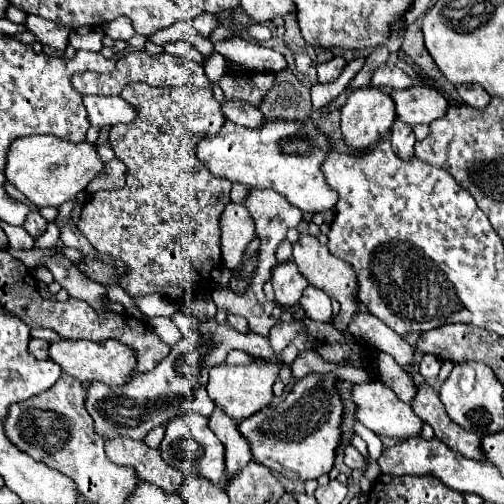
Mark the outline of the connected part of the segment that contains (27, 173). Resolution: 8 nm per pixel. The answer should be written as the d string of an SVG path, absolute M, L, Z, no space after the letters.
M29 135L15 139L9 155L5 175L19 191L23 191L39 209L41 207L59 207L61 203L73 199L81 193L89 181L101 175L105 169L97 147L93 143L65 141L55 135Z

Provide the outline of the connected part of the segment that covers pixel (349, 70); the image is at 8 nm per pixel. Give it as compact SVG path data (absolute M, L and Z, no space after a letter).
M353 59L353 61L347 63L343 73L335 81L331 81L331 83L315 83L309 89L311 91L312 111L331 103L331 101L335 101L345 91L345 87L355 77L355 73L363 67L363 63L365 63L365 59Z

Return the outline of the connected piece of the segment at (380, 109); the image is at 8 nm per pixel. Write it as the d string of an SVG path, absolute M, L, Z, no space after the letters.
M377 87L353 89L341 107L343 139L355 149L367 149L381 139L395 121L395 105L391 95Z

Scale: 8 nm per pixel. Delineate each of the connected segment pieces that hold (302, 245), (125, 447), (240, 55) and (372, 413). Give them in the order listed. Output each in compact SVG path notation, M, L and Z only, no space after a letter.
M301 235L293 243L293 261L297 263L303 277L309 281L309 285L323 289L327 295L331 295L333 299L339 301L341 311L339 311L333 325L335 325L335 329L345 331L349 327L349 323L353 321L353 315L359 313L359 309L357 309L357 281L355 281L355 271L351 269L351 265L347 265L345 261L331 255L329 249L325 245L321 245L313 235Z
M129 437L105 439L105 453L117 465L131 465L141 481L159 485L167 493L179 493L183 473L171 469L157 449L145 445L145 441L131 441Z
M233 37L227 41L217 41L215 51L221 53L229 63L241 65L249 71L281 71L285 69L285 57L269 47L263 47L253 41L245 41L241 37Z
M369 381L363 385L355 385L353 389L353 399L357 405L357 421L369 427L373 433L379 437L391 437L391 439L409 439L409 437L419 437L423 421L415 415L413 407L403 403L387 385L381 381Z

